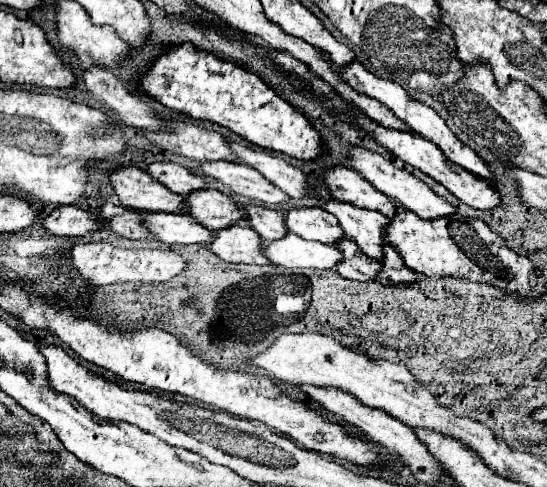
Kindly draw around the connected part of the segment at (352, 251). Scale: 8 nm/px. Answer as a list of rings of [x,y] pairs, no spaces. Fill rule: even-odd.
[[[344,238],[344,240],[338,240],[334,246],[342,254],[342,260],[336,264],[336,272],[340,276],[344,276],[348,280],[360,280],[360,282],[376,278],[380,264],[376,260],[372,260],[370,256],[364,256],[364,252],[360,252],[360,248],[356,248],[356,244],[352,244],[352,240]]]

